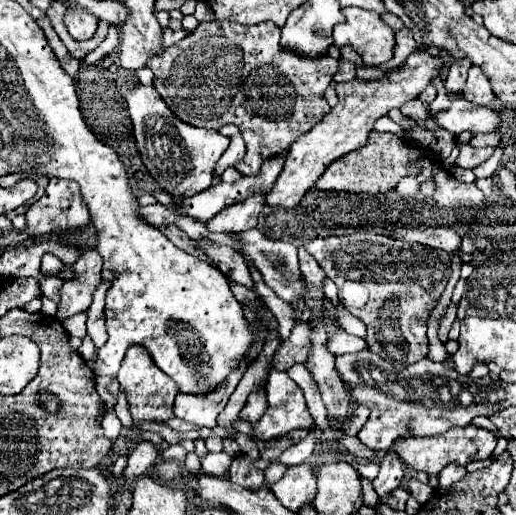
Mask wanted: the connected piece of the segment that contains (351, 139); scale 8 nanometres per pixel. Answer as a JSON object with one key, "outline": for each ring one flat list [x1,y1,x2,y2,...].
{"outline":[[417,51,411,53,407,61,397,69,389,69,381,79,375,81,353,79,347,83,337,83,335,89,339,103,321,119,321,123,317,123,311,131,301,135,297,143,289,147,285,167,267,195,267,205,271,209,283,211,295,209,303,199,303,195,309,189,313,189,315,181,325,173,329,163,337,161,341,155,347,155,349,151,361,149,367,143,375,121,379,117,385,117,391,109,401,109,403,103,419,97,425,91,425,87,439,75,441,67,443,67,441,57,431,57,429,53]]}

